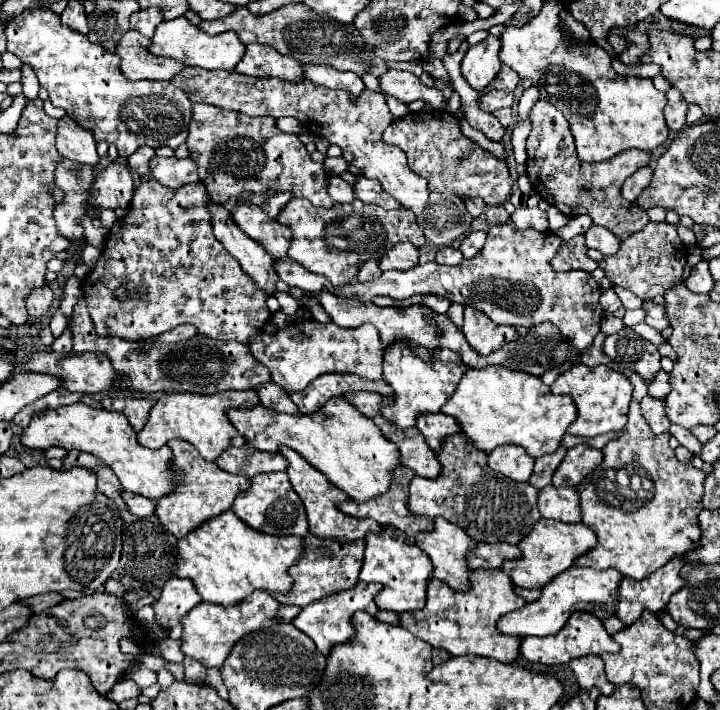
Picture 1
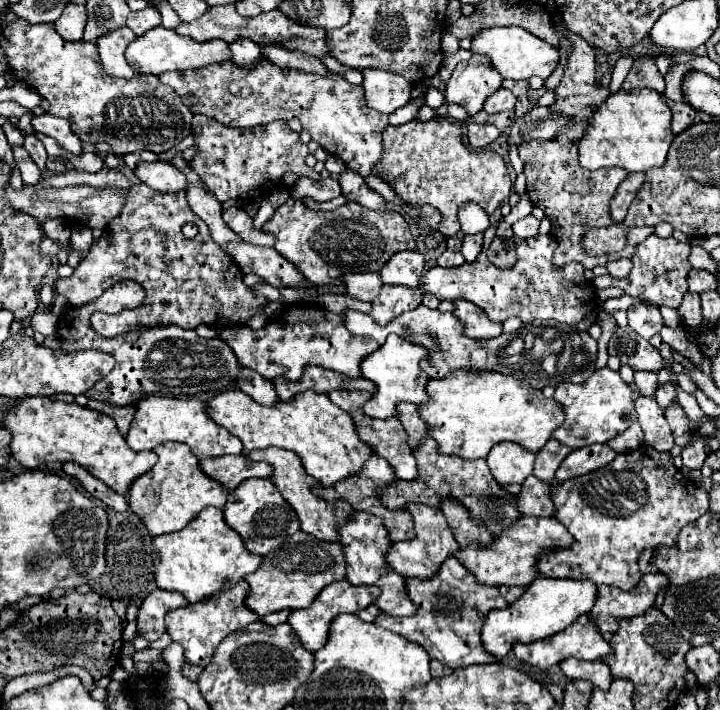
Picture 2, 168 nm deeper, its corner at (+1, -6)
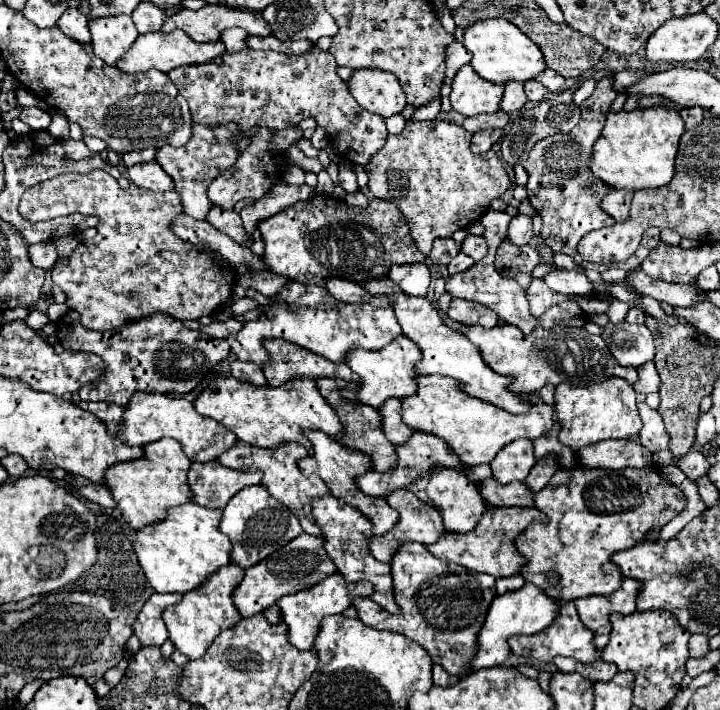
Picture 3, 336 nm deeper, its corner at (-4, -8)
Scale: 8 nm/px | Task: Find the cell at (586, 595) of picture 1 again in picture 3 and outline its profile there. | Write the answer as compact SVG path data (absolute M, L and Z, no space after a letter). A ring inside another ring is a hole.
M525 583L519 591L497 595L489 607L485 625L479 631L479 651L473 659L473 669L503 665L511 653L507 643L511 635L537 635L541 629L545 629L549 623L557 619L559 611L561 611L559 601L545 595L543 591L539 591L539 587L533 587L531 583Z

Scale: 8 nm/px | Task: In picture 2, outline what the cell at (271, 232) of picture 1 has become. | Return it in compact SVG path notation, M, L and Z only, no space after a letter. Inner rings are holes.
M228 207L222 211L222 219L224 223L244 241L250 245L262 245L262 247L272 247L272 237L268 237L268 233L254 229L252 219L248 217L248 213L240 207Z

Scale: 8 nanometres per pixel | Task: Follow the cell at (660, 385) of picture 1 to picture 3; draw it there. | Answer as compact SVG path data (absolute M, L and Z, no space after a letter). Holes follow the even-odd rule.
M645 363L645 365L637 367L637 373L639 373L639 379L637 379L637 383L633 383L633 389L639 395L655 393L659 389L659 375L657 375L653 363Z

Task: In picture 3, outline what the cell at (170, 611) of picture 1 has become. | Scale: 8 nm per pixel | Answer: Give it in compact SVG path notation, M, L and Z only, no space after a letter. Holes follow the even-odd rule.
M153 593L139 611L133 629L143 647L161 647L167 641L167 627L163 623L163 611L183 599L177 593Z

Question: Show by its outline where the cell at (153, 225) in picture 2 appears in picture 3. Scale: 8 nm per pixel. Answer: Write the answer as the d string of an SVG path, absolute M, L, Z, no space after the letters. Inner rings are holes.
M91 171L91 173L85 173L85 175L59 175L55 179L49 179L45 183L39 183L39 185L33 185L29 187L21 201L19 203L19 212L28 221L36 223L39 221L45 221L59 216L67 216L73 213L85 213L85 215L95 215L99 217L99 225L97 225L97 235L93 239L87 239L87 241L81 241L79 247L73 251L73 255L69 259L59 259L53 267L53 283L65 293L67 297L67 305L77 311L81 315L81 323L87 327L87 329L93 329L93 331L111 331L113 327L121 327L121 323L129 323L131 319L143 319L145 315L153 315L153 313L167 313L167 315L173 315L175 319L179 321L187 321L187 319L201 319L203 316L213 315L217 310L222 308L231 297L231 291L237 283L237 273L235 269L231 267L231 263L225 263L225 259L221 259L221 255L217 255L217 251L209 251L207 247L193 247L193 243L185 243L181 239L177 239L177 235L173 235L171 231L171 225L173 225L173 219L177 219L177 215L183 215L183 207L181 207L181 197L177 195L177 191L145 191L141 187L135 187L131 185L129 189L121 189L119 183L105 171Z

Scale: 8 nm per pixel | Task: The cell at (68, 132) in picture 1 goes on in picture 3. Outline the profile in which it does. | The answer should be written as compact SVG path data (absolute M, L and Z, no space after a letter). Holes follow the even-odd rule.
M23 107L19 119L25 121L33 131L47 131L51 123L51 115L39 107Z

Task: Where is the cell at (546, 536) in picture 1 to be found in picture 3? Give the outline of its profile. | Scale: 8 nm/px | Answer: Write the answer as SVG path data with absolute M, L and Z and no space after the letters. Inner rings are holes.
M489 507L483 513L481 523L473 531L465 535L447 533L427 549L439 559L463 565L477 573L487 573L493 575L495 579L511 577L511 575L519 575L521 567L525 565L525 557L521 557L521 553L515 547L517 535L521 535L521 531L525 531L525 527L529 527L531 523L547 523L547 521L549 519L545 519L541 511L537 511L535 507L493 507L493 509Z

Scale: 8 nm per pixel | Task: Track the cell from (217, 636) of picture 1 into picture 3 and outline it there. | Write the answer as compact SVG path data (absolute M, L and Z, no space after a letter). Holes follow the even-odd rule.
M237 565L223 567L217 573L213 573L203 587L185 593L181 603L165 609L163 621L167 625L169 639L177 651L187 655L189 659L201 659L201 655L205 655L205 651L209 649L209 645L221 631L237 625L241 621L241 613L237 611L237 607L233 603L233 591L241 583L241 579L243 579L241 567L237 567Z

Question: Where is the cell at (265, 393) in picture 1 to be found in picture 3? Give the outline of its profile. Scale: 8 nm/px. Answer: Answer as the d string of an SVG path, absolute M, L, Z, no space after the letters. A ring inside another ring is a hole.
M231 361L231 375L237 377L239 381L245 381L249 385L259 385L265 387L265 375L261 371L261 367L257 367L255 363L247 363L247 361Z

